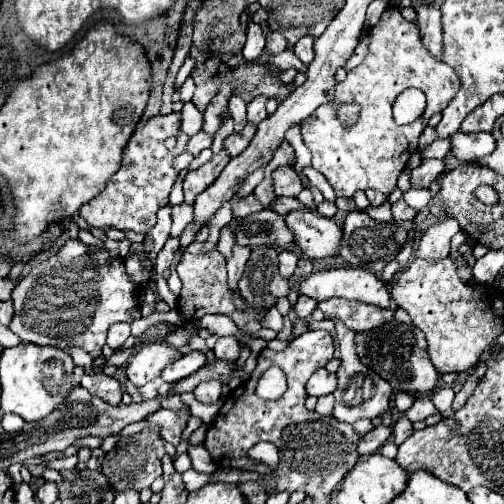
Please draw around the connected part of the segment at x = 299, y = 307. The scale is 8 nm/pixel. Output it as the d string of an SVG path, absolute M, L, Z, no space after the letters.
M299 297L297 299L297 303L293 305L293 311L297 313L297 317L299 319L309 319L311 317L311 311L317 307L317 301L313 301L313 299L309 299L309 297Z

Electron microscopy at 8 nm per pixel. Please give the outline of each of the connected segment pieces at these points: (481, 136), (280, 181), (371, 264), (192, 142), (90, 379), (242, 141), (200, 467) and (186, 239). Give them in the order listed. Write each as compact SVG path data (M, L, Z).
M455 131L451 137L451 155L459 159L459 163L473 163L485 155L489 155L495 149L495 139L491 133L477 133L467 135L461 131Z
M285 165L285 167L279 167L275 173L273 173L273 181L275 181L275 193L277 195L287 195L287 197L297 197L301 193L301 181L299 181L299 175L295 173L293 167Z
M351 211L343 223L343 237L341 237L341 247L339 247L337 255L351 267L369 269L379 275L383 271L383 267L391 259L397 257L397 253L401 251L405 241L407 241L407 231L397 227L395 223L377 223L365 211Z
M199 131L189 139L187 151L191 151L193 155L199 155L199 151L203 151L205 147L211 147L211 143L213 143L213 137L209 137L205 131Z
M101 373L99 375L83 375L81 377L81 385L89 393L105 399L111 405L119 405L121 403L123 391L121 391L121 383L115 377L107 377L107 375L101 375Z
M247 123L241 133L231 133L231 135L225 139L225 147L223 147L223 149L225 149L231 157L237 157L237 155L249 145L249 141L253 139L255 129L257 129L257 127L253 127L253 123Z
M189 444L187 453L191 458L193 469L197 472L211 474L217 469L216 463L204 445L192 446Z
M190 223L185 230L183 231L182 235L180 236L180 247L179 250L182 248L187 247L195 240L196 233L203 227L203 224L199 223Z

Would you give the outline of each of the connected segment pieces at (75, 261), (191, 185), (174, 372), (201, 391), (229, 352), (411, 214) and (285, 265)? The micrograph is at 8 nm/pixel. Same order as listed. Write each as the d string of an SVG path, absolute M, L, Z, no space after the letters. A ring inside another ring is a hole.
M69 239L59 253L49 257L43 265L31 269L29 275L25 275L13 289L11 301L15 307L15 315L9 323L9 329L21 337L25 343L37 343L37 345L59 345L65 341L65 345L81 347L91 357L99 357L101 349L105 345L107 331L117 321L131 323L133 319L141 317L139 303L137 303L137 285L131 283L129 275L125 273L123 259L111 257L105 249L89 247L81 243L79 239ZM59 295L65 295L65 303L59 303Z
M225 151L213 155L205 165L201 165L199 169L193 169L187 173L187 177L183 179L183 191L185 191L185 203L193 203L193 199L205 191L223 171L223 167L229 163L229 155Z
M191 351L189 355L183 355L181 359L169 363L163 371L161 371L161 379L163 381L169 381L169 383L175 383L191 373L195 373L199 367L203 367L207 363L205 359L205 353L201 351Z
M207 381L207 383L199 383L195 387L195 397L203 403L217 403L219 395L221 395L221 383L219 381Z
M219 337L215 347L213 347L213 353L217 359L227 359L231 363L237 361L239 351L241 351L241 345L237 343L235 337Z
M399 199L397 203L391 205L391 213L393 213L393 219L403 219L403 221L415 219L415 215L417 215L417 211L413 207L409 207L403 199Z
M281 251L279 253L279 273L285 277L285 279L291 279L293 273L295 273L295 267L297 267L297 255L291 253L291 251Z

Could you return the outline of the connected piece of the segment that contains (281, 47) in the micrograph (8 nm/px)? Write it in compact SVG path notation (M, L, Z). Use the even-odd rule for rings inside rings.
M271 31L271 33L267 35L267 51L269 51L269 53L281 53L281 51L285 51L285 47L287 47L285 37L281 37L281 35L275 33L275 31Z

